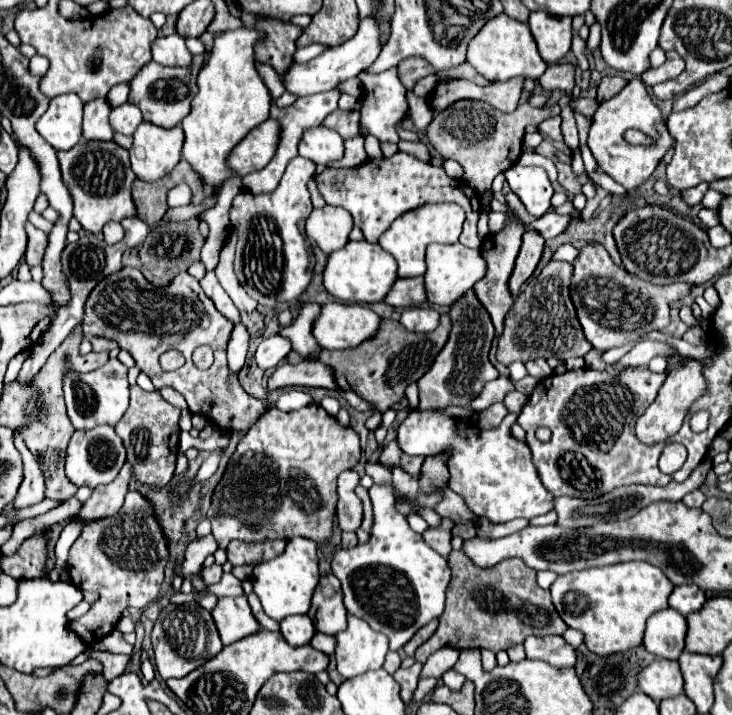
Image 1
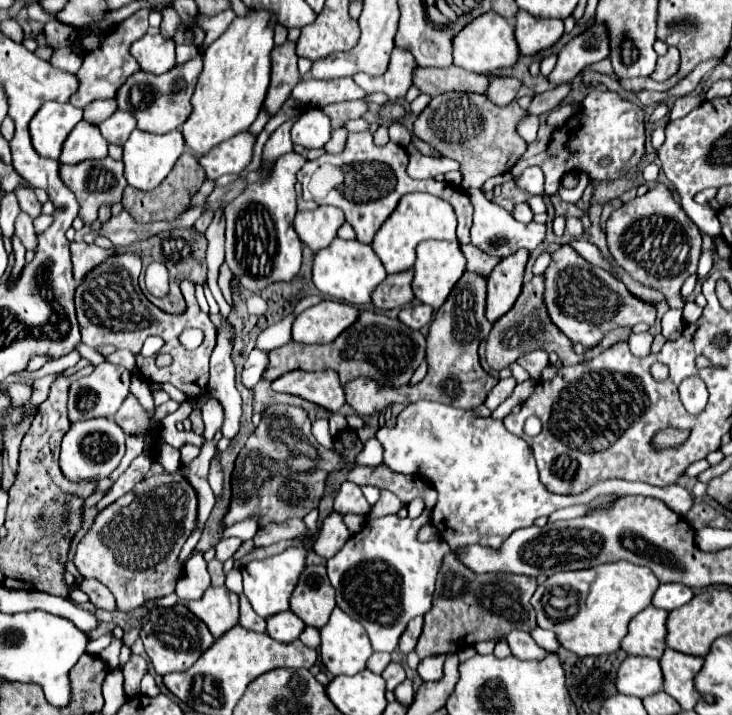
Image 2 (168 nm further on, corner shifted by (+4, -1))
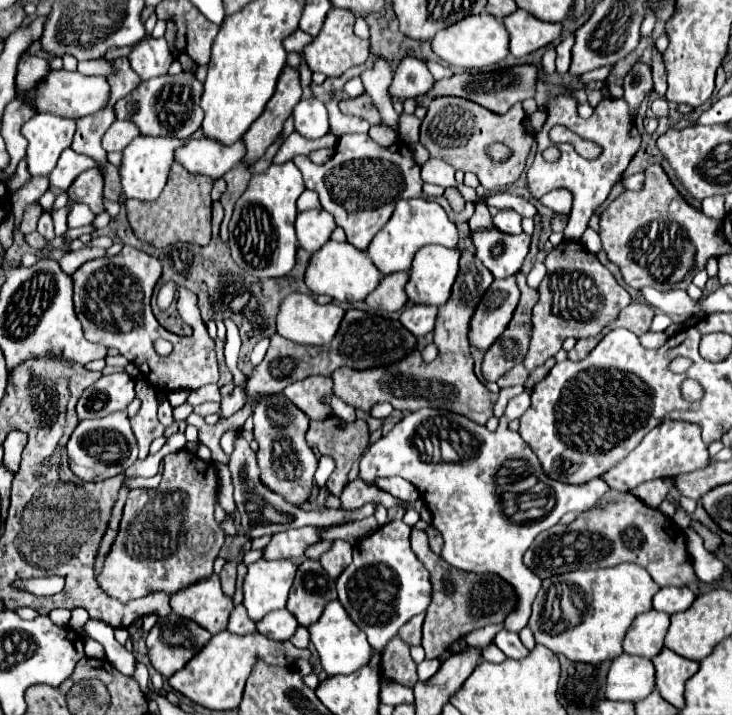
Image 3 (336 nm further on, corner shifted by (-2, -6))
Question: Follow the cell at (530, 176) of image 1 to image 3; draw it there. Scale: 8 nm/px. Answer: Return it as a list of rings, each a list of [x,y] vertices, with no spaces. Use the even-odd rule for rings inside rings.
[[[502,210],[492,216],[492,226],[504,234],[520,234],[522,232],[520,222],[522,222],[522,216],[512,210]]]

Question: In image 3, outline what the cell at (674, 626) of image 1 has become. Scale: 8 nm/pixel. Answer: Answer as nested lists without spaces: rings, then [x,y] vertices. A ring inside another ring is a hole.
[[[648,610],[644,614],[638,614],[626,632],[624,652],[644,658],[654,658],[664,646],[668,622],[670,616],[666,616],[664,612]]]

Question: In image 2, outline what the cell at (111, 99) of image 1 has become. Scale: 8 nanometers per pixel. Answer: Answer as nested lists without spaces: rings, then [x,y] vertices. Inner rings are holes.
[[[104,99],[104,101],[92,101],[90,105],[84,107],[84,119],[92,121],[92,123],[100,123],[104,119],[108,119],[114,111],[118,109],[116,99]]]

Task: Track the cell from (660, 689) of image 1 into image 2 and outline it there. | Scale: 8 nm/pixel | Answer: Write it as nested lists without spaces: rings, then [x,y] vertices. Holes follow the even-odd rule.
[[[628,657],[618,669],[618,691],[632,697],[648,697],[662,691],[664,675],[660,661],[652,657]]]

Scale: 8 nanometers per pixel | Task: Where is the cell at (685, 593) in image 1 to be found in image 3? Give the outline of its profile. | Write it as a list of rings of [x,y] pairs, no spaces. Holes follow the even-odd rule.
[[[670,586],[670,588],[660,588],[654,594],[652,608],[666,614],[676,614],[686,610],[694,600],[696,600],[696,594],[688,586],[680,586],[680,588]]]

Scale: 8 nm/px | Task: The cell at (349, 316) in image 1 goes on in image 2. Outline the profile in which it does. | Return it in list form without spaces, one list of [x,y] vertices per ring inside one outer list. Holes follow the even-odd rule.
[[[326,299],[296,317],[292,337],[298,343],[306,345],[332,343],[342,331],[346,331],[352,323],[356,323],[358,315],[360,311],[356,307]]]

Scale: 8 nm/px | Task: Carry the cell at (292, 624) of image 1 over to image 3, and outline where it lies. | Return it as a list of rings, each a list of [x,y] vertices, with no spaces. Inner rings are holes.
[[[272,610],[270,614],[266,614],[262,620],[256,622],[256,630],[262,632],[264,636],[272,638],[272,640],[288,640],[290,634],[294,634],[294,630],[298,628],[296,618],[286,610]]]

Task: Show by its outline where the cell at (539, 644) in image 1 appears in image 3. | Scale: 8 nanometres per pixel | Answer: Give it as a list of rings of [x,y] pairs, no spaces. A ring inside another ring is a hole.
[[[500,630],[494,638],[494,644],[508,656],[508,658],[524,658],[528,654],[528,648],[520,642],[516,632]]]

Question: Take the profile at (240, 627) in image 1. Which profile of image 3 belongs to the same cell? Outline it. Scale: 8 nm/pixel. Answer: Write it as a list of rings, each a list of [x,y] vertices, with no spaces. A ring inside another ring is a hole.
[[[216,574],[198,580],[176,594],[170,594],[170,606],[178,616],[198,622],[210,634],[222,632],[226,628],[230,610],[234,610],[232,598],[222,594]]]

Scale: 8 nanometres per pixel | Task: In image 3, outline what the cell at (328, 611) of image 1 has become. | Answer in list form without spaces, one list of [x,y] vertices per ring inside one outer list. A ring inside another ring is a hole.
[[[304,560],[298,566],[294,586],[286,608],[300,626],[310,626],[320,618],[326,602],[336,598],[336,582],[326,574],[320,562]]]

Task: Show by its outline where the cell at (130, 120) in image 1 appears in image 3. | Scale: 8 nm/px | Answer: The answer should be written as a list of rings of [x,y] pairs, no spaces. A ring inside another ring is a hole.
[[[116,120],[102,136],[102,148],[106,152],[122,152],[136,136],[140,136],[140,130],[130,120]]]

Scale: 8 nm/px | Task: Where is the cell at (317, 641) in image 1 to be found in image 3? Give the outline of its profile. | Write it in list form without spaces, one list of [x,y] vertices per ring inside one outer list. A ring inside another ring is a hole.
[[[300,626],[300,628],[294,632],[294,636],[290,638],[290,642],[292,642],[296,648],[306,648],[308,642],[310,642],[310,634],[308,634],[308,630]]]

